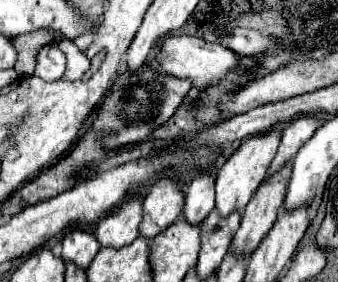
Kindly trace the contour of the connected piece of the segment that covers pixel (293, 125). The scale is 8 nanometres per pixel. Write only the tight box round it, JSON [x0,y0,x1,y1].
[269,114,319,176]

